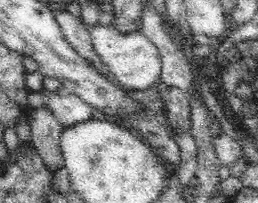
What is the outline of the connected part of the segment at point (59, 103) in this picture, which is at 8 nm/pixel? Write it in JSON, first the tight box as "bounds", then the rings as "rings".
{"bounds":[30,89,92,129],"rings":[[[45,89],[42,92],[31,93],[30,100],[34,107],[48,107],[63,129],[92,118],[92,107],[88,103],[83,102],[80,97],[72,95],[72,93],[65,90],[61,91],[61,95],[56,92],[50,93],[49,90]]]}

